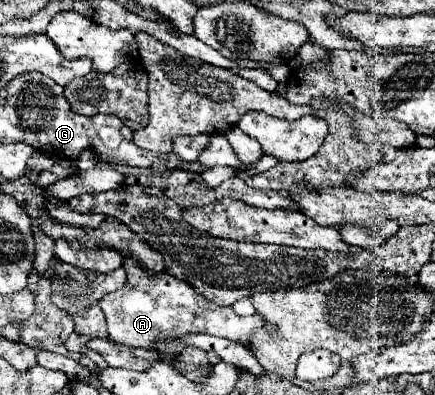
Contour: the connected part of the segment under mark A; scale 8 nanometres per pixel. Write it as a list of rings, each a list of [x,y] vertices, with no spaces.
[[[124,261],[124,269],[128,273],[128,281],[122,289],[108,293],[102,297],[100,307],[108,321],[108,333],[114,343],[128,347],[152,349],[158,341],[166,337],[184,337],[192,333],[208,333],[214,337],[224,337],[236,343],[250,345],[252,331],[262,327],[262,317],[240,317],[232,311],[232,307],[220,307],[198,291],[194,291],[188,283],[174,279],[170,273],[146,273],[136,261]]]

